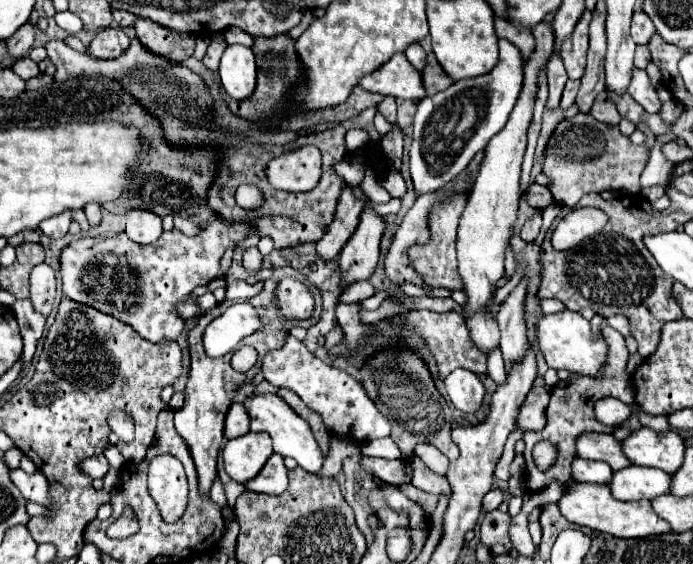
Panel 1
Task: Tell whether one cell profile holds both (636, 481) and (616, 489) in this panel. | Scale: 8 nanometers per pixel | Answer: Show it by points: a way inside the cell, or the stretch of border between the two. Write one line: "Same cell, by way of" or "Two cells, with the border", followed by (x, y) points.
Same cell, by way of (626, 487)

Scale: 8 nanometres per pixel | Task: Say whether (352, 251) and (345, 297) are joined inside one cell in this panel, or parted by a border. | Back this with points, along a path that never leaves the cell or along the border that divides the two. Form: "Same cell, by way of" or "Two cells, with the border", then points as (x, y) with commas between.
Two cells, with the border (343, 288), (349, 287), (350, 285), (358, 281), (371, 279)

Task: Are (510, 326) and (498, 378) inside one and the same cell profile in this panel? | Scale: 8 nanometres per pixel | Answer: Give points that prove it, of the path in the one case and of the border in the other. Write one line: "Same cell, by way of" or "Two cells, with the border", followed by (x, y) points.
Two cells, with the border (500, 347), (502, 357), (504, 360), (504, 367), (508, 373)

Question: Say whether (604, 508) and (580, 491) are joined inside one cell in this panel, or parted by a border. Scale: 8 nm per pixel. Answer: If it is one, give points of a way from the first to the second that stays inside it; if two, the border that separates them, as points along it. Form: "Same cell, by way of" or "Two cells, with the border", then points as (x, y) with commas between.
Same cell, by way of (593, 503)

